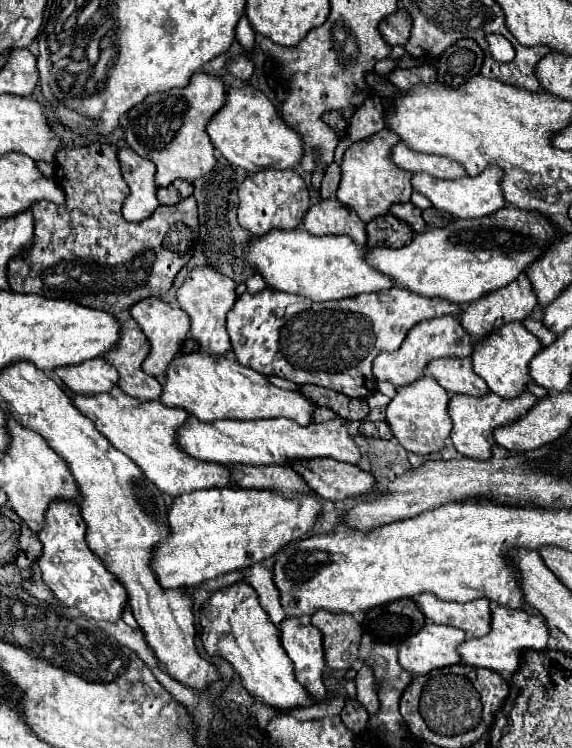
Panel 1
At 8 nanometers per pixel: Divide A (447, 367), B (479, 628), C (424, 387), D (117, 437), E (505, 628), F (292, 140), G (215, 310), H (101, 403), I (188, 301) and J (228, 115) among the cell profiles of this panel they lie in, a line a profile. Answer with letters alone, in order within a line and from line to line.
A
B
C
D H
E
F J
G I

